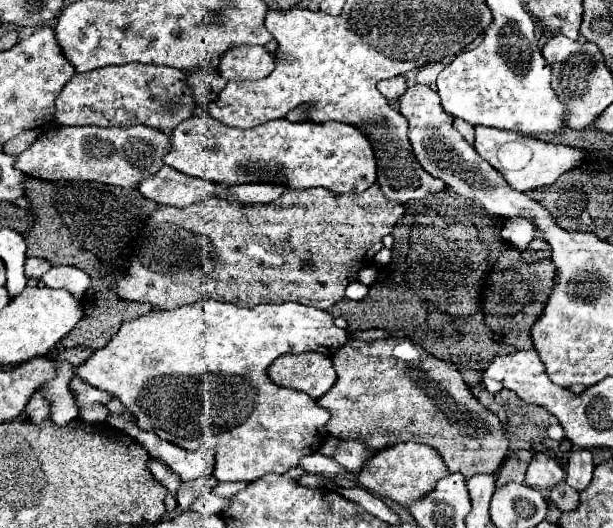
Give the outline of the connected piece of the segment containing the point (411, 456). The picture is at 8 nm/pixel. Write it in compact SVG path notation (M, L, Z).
M402 442L402 444L396 444L396 446L390 446L390 448L384 448L380 450L376 456L372 456L366 466L358 472L358 484L366 490L370 490L372 494L380 494L382 498L388 498L392 502L398 502L402 506L414 502L416 498L424 496L424 492L430 492L434 488L434 484L442 478L442 476L448 476L448 468L444 466L442 462L442 456L438 456L436 450L432 450L430 446L426 444L418 444L418 442Z

